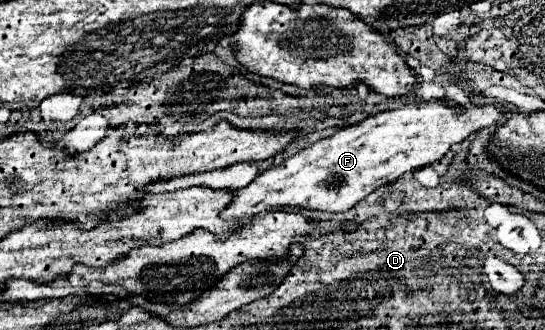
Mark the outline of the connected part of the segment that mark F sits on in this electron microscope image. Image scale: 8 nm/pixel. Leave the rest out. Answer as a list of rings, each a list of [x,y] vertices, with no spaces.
[[[440,99],[372,115],[340,129],[332,137],[316,141],[286,159],[280,167],[260,173],[250,185],[236,189],[232,203],[220,215],[224,219],[242,219],[258,215],[272,205],[346,211],[374,189],[442,159],[452,145],[462,143],[480,129],[496,125],[504,113],[502,105],[462,107]]]

